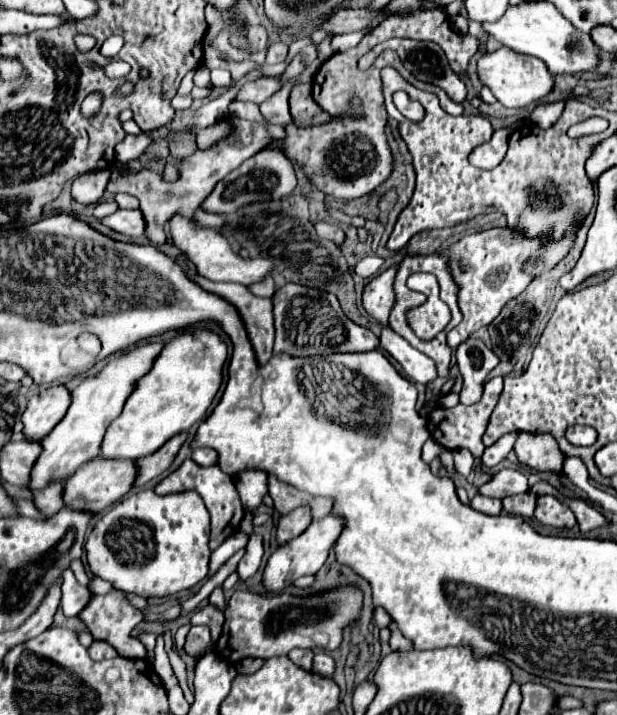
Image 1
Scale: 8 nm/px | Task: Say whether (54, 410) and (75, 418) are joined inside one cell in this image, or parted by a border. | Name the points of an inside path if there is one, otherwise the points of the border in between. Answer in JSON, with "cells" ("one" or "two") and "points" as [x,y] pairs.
{"cells":"two","points":[[40,443],[65,417],[70,406],[71,388]]}

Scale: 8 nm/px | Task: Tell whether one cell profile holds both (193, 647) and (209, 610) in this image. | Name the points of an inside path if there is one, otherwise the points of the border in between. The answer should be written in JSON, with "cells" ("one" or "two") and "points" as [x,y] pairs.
{"cells":"two","points":[[192,626],[202,625],[208,626],[210,628],[212,644],[210,644],[209,648],[207,648],[207,652]]}

